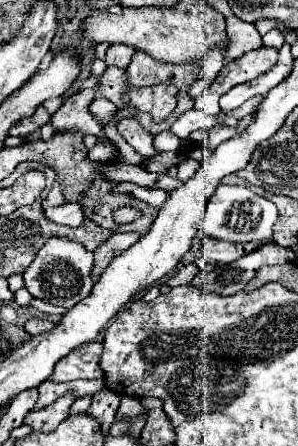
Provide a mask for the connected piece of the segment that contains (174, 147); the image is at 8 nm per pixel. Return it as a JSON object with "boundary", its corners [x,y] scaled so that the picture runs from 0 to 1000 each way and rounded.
{"boundary":[[[570,291],[544,294],[544,298],[517,303],[517,330],[530,334],[530,341],[597,339],[604,336],[604,312]]]}

